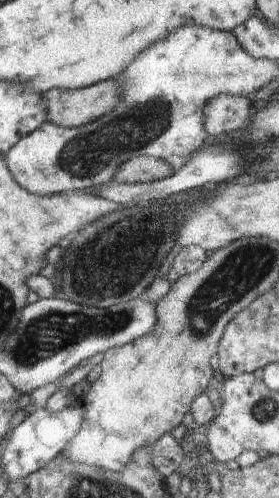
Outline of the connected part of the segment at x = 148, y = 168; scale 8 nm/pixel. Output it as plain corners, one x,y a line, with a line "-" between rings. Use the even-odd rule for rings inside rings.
141,155
123,162
113,174
113,181
127,184
149,183
167,178
173,172
174,168
166,160

